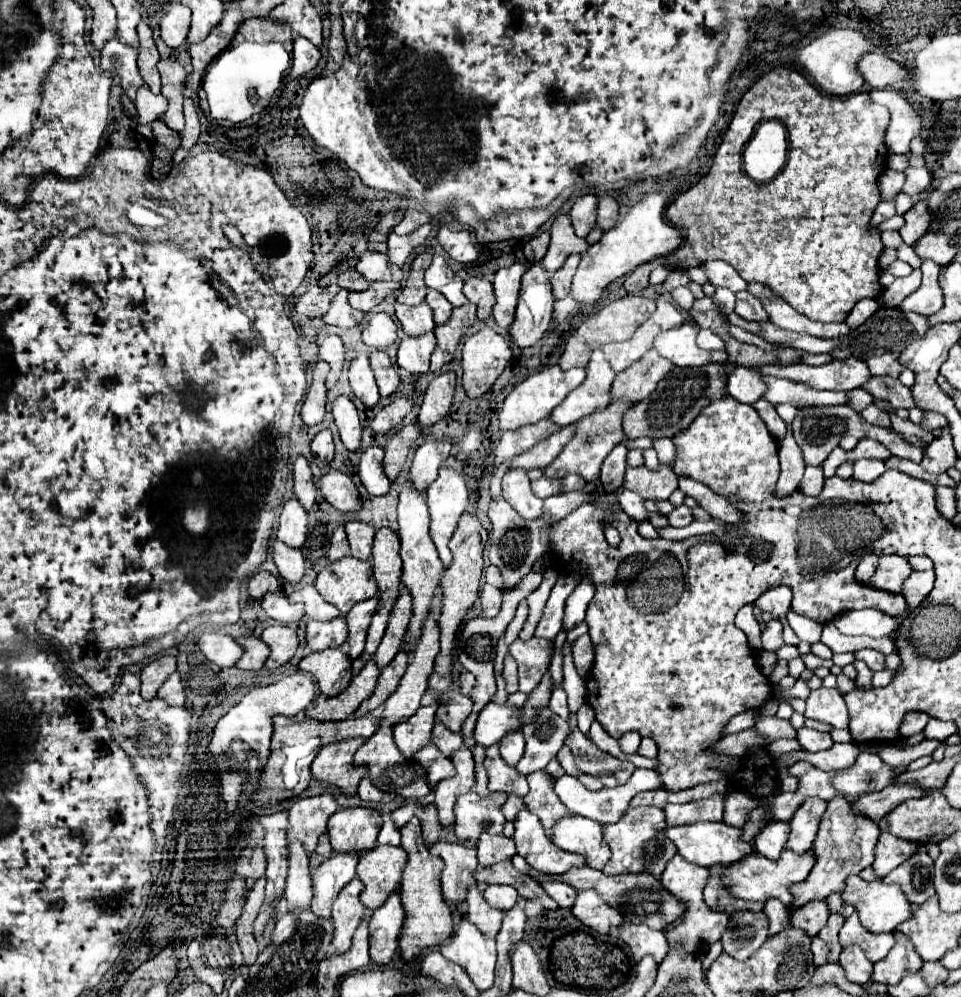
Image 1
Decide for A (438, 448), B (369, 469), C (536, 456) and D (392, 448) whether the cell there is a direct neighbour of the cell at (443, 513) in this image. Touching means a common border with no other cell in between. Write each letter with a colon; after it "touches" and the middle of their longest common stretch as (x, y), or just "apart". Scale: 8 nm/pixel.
A: touches (433, 481)
B: apart
C: apart
D: apart

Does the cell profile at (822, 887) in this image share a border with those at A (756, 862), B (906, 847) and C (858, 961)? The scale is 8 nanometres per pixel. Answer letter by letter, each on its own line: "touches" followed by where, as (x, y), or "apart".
A: touches (802, 880)
B: touches (873, 857)
C: apart

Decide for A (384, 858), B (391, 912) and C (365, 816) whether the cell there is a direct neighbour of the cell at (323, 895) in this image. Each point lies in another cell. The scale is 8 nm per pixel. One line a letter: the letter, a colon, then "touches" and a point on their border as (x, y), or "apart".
A: touches (356, 866)
B: apart
C: touches (346, 852)

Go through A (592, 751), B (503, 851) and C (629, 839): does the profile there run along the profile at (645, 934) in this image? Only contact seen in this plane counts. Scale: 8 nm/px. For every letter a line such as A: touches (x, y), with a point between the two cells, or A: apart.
A: apart
B: apart
C: apart

